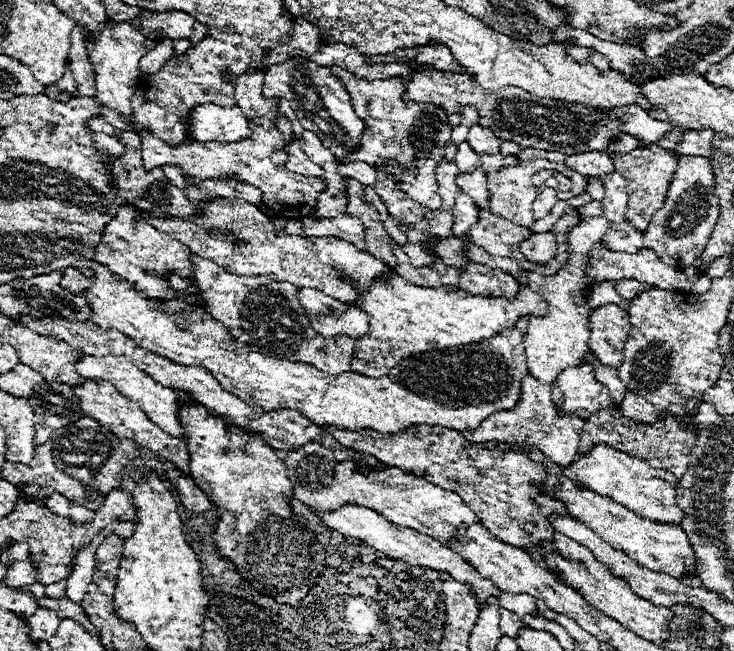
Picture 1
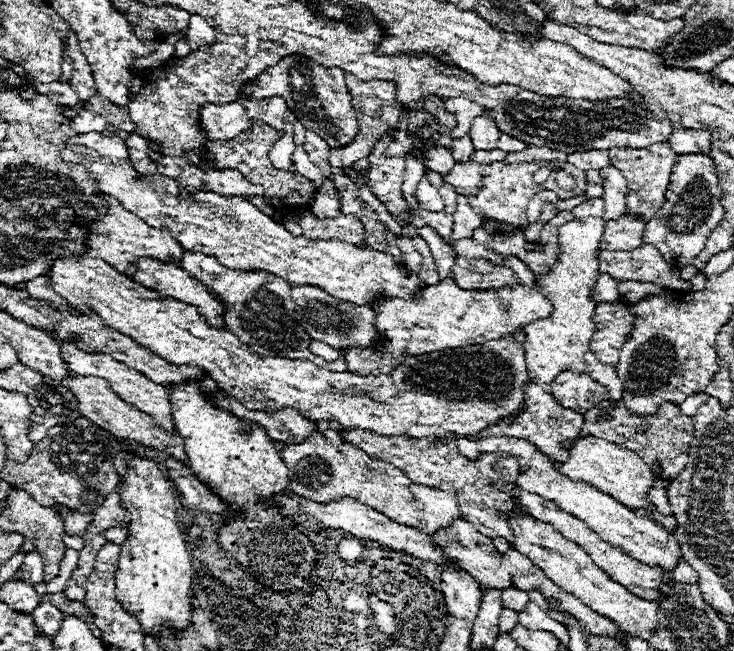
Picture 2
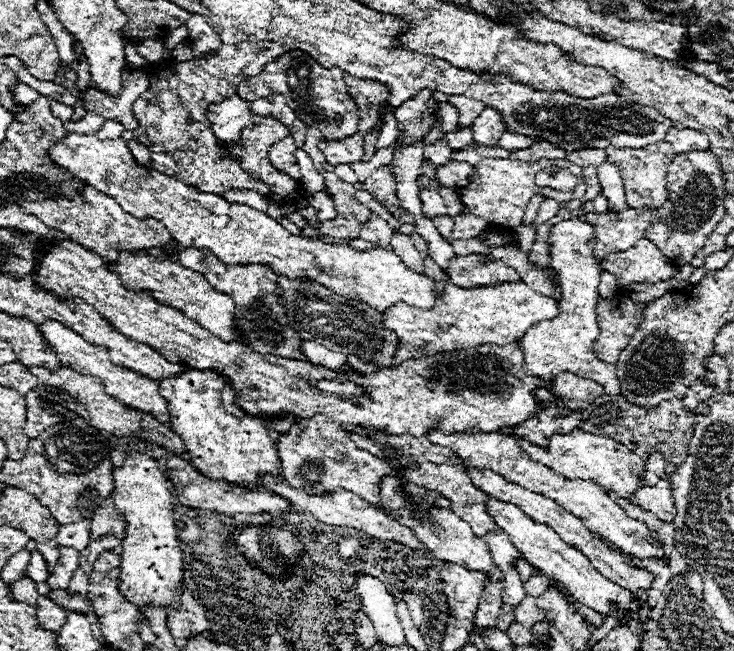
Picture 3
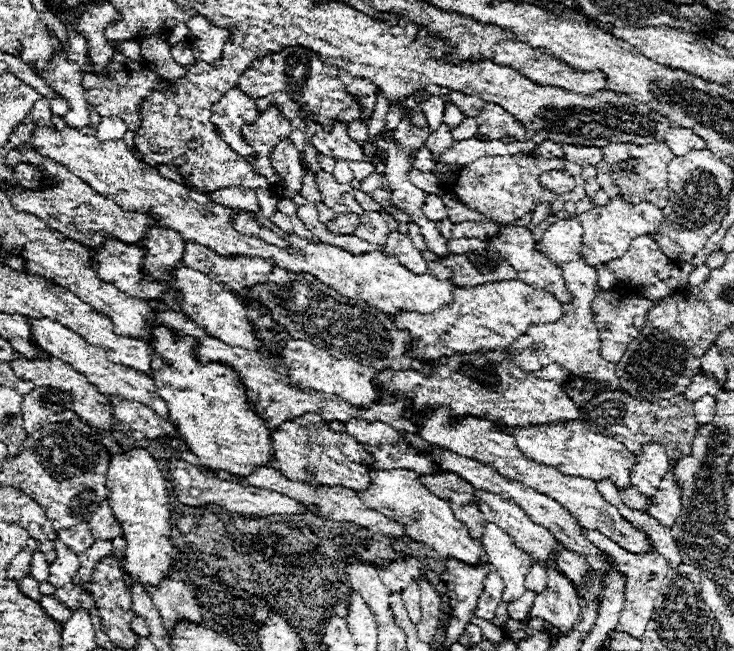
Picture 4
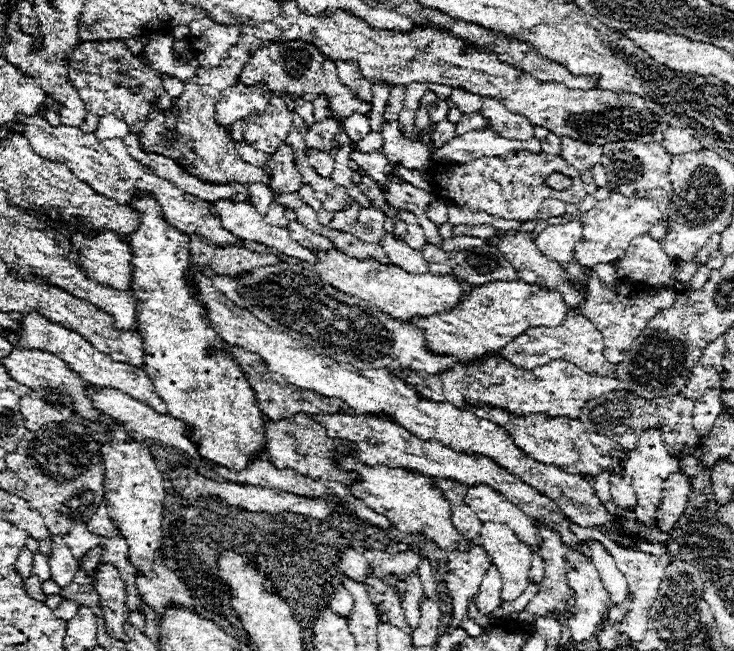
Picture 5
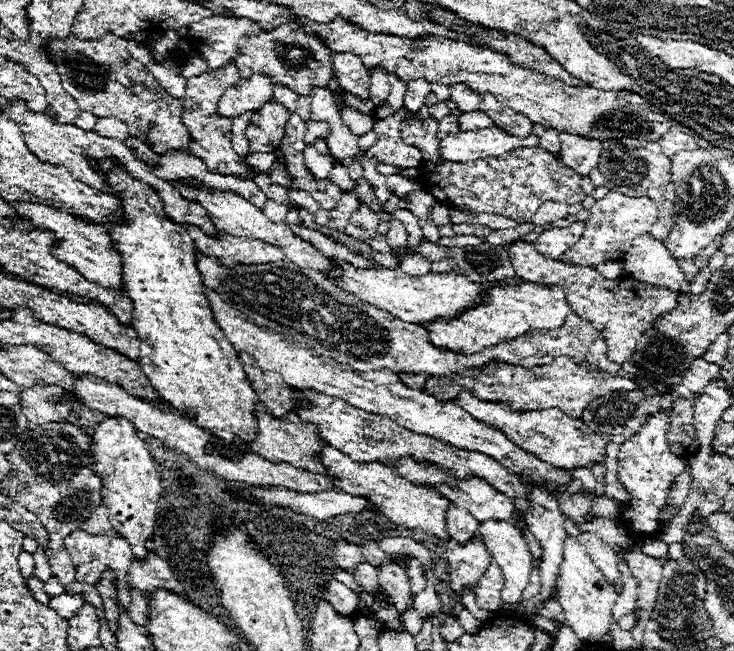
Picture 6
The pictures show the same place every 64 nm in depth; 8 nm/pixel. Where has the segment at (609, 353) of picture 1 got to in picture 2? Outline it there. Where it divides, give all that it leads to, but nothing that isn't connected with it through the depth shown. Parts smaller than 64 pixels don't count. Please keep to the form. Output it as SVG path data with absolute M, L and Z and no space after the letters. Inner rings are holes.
M620 298L618 302L602 302L595 310L597 331L590 342L596 358L604 364L616 366L624 342L628 342L634 328L634 316L630 314L630 302Z

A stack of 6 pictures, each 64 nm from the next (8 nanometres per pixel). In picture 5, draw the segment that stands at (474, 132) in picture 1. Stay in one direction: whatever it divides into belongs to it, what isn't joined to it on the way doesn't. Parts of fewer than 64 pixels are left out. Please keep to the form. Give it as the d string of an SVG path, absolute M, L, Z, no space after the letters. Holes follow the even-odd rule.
M484 96L482 98L482 108L480 114L484 118L490 120L492 130L500 130L500 134L504 134L504 138L532 138L534 136L534 128L528 122L528 118L510 112L504 104L500 104L494 98Z

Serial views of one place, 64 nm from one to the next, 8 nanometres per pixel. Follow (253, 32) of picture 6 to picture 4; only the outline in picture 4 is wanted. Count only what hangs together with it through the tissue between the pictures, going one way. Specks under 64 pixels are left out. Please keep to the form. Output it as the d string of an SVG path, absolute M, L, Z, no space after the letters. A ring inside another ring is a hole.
M194 16L186 26L190 28L188 44L194 58L206 64L216 64L222 58L222 48L232 38L232 32L210 24L204 16ZM288 46L280 52L266 54L256 58L240 78L240 90L252 98L262 98L274 92L288 92L294 102L304 106L308 118L316 120L320 126L328 126L332 122L352 122L354 118L362 116L360 104L354 100L346 86L338 78L338 66L326 66L318 54L304 46Z

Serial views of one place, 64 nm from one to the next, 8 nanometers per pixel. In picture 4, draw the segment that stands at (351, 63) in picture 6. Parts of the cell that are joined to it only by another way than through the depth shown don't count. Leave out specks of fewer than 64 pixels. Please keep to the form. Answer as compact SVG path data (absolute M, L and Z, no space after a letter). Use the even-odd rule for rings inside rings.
M340 68L340 80L344 82L346 90L356 98L356 102L360 102L360 106L364 108L362 120L368 122L368 120L370 120L370 114L372 114L372 110L374 110L378 86L372 84L372 82L368 82L368 80L364 80L364 78L358 78L358 76L348 74L344 68Z

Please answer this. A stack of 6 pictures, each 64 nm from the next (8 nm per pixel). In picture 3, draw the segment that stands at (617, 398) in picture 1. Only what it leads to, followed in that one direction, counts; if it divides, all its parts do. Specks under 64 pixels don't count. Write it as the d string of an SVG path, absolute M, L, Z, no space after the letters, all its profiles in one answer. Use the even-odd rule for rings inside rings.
M578 218L562 220L562 222L558 222L558 224L554 224L550 228L550 236L548 236L548 242L550 242L550 266L554 268L554 272L558 276L558 284L562 288L562 298L558 300L560 314L556 318L548 320L548 322L540 322L536 326L530 326L528 332L524 334L524 338L518 340L518 346L520 346L522 354L524 354L524 370L526 370L526 374L550 380L552 376L556 376L560 372L572 372L572 374L576 374L580 378L594 380L596 384L600 384L604 388L606 394L620 394L620 380L616 376L616 366L598 360L598 356L594 354L594 342L596 342L596 338L600 334L594 306L596 306L596 300L600 298L598 296L598 278L600 278L602 270L600 270L600 264L592 256L594 242L590 242L590 238L592 238L592 226L582 222L582 220L578 220Z

